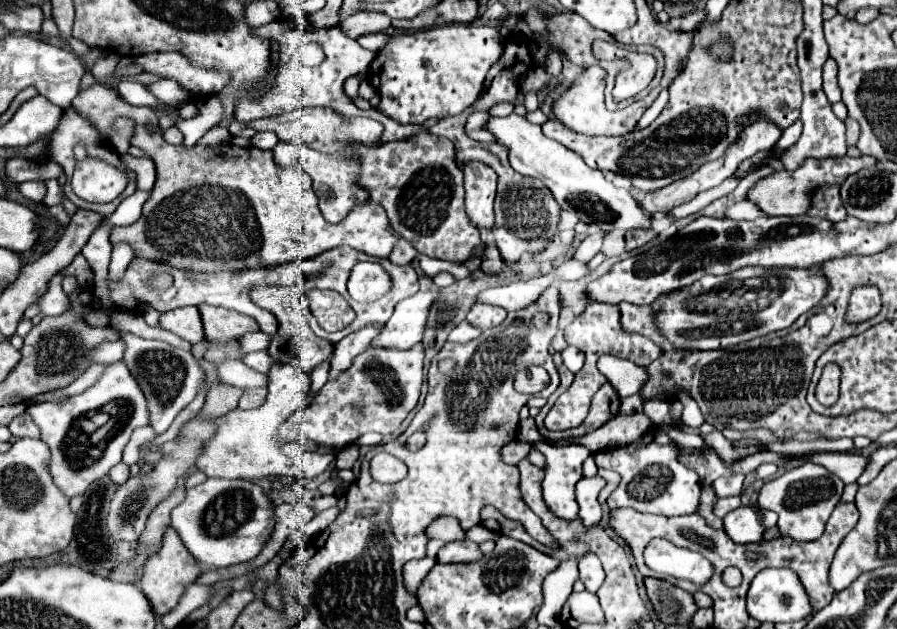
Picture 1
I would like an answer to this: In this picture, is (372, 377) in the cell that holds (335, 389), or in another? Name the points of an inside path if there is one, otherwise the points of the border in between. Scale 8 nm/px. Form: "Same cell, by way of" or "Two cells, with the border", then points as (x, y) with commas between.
Same cell, by way of (353, 384)

